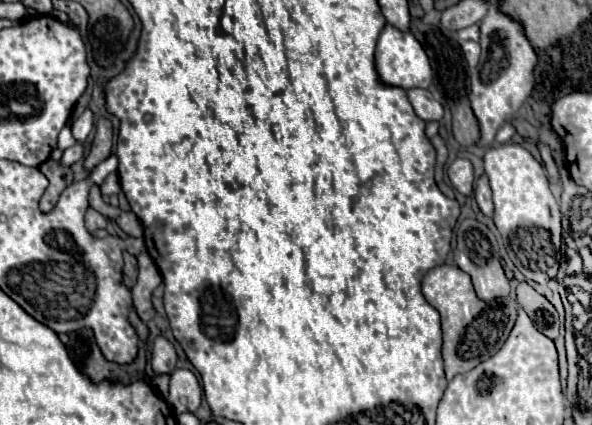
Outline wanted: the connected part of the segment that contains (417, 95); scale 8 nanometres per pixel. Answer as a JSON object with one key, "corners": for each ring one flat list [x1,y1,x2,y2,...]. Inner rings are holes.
{"corners":[[409,89,407,97,409,97,409,103,413,105,417,117,421,117,425,123,441,121,443,107,439,101,433,99,433,95,427,89]]}

